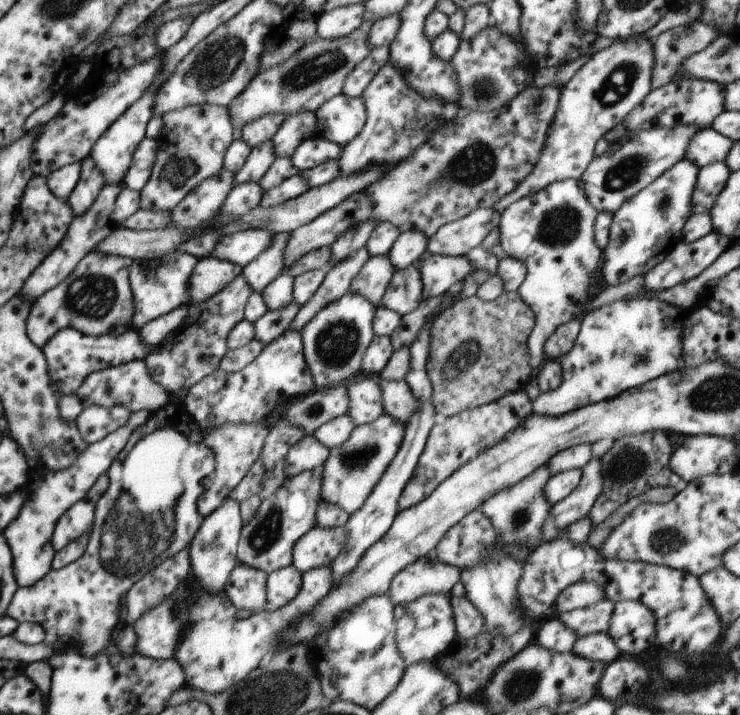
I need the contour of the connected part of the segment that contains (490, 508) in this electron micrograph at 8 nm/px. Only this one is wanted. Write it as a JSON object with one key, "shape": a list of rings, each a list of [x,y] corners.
{"shape":[[[544,465],[537,468],[525,479],[509,486],[505,491],[500,491],[497,495],[492,496],[492,498],[481,504],[481,511],[492,521],[493,527],[499,532],[500,536],[504,536],[504,540],[508,540],[508,543],[512,542],[512,540],[522,540],[522,542],[528,542],[528,544],[534,542],[534,540],[540,540],[538,544],[542,543],[541,524],[547,519],[552,506],[545,499],[543,488],[551,476],[550,471]]]}

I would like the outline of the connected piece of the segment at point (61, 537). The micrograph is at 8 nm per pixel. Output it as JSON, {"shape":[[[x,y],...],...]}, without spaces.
{"shape":[[[109,476],[98,478],[96,486],[81,501],[73,504],[56,523],[52,538],[52,548],[57,553],[69,542],[76,540],[82,533],[90,530],[95,517],[95,506],[102,493],[108,488]]]}

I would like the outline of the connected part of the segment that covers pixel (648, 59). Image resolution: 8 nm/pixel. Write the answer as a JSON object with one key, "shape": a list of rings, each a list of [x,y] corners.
{"shape":[[[632,35],[629,40],[617,40],[611,46],[590,56],[589,60],[581,66],[572,79],[560,90],[561,95],[555,117],[547,132],[541,157],[532,169],[532,172],[509,195],[502,197],[493,206],[493,209],[502,212],[509,204],[546,188],[554,181],[580,179],[582,173],[596,155],[596,143],[604,138],[610,129],[616,127],[618,123],[624,122],[634,108],[650,94],[654,67],[654,45],[650,44],[649,38],[645,38],[642,35]]]}

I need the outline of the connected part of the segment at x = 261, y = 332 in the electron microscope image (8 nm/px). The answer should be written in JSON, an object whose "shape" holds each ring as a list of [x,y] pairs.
{"shape":[[[293,300],[280,310],[266,312],[253,324],[255,338],[266,344],[275,341],[288,330],[291,320],[298,314],[299,310],[299,304]]]}

